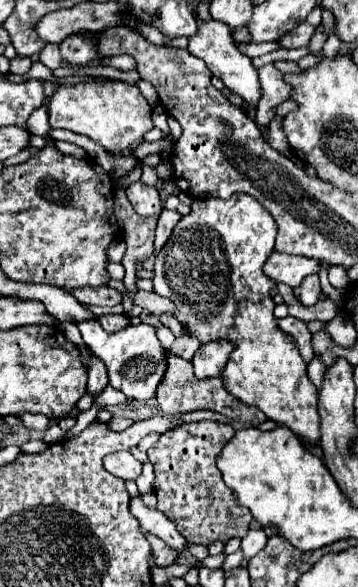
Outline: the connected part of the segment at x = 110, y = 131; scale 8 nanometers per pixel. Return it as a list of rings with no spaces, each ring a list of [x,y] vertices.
[[[87,82],[77,86],[59,86],[49,102],[49,124],[91,138],[109,154],[119,154],[133,144],[141,144],[145,132],[153,128],[151,106],[135,84],[127,82]]]

